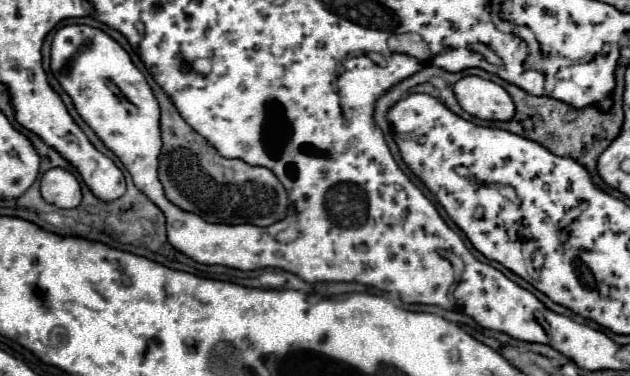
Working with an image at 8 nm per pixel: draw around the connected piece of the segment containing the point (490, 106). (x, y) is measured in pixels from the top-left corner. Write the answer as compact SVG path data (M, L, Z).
M469 75L453 85L459 105L473 117L483 121L511 121L515 117L515 103L511 95L487 79Z

